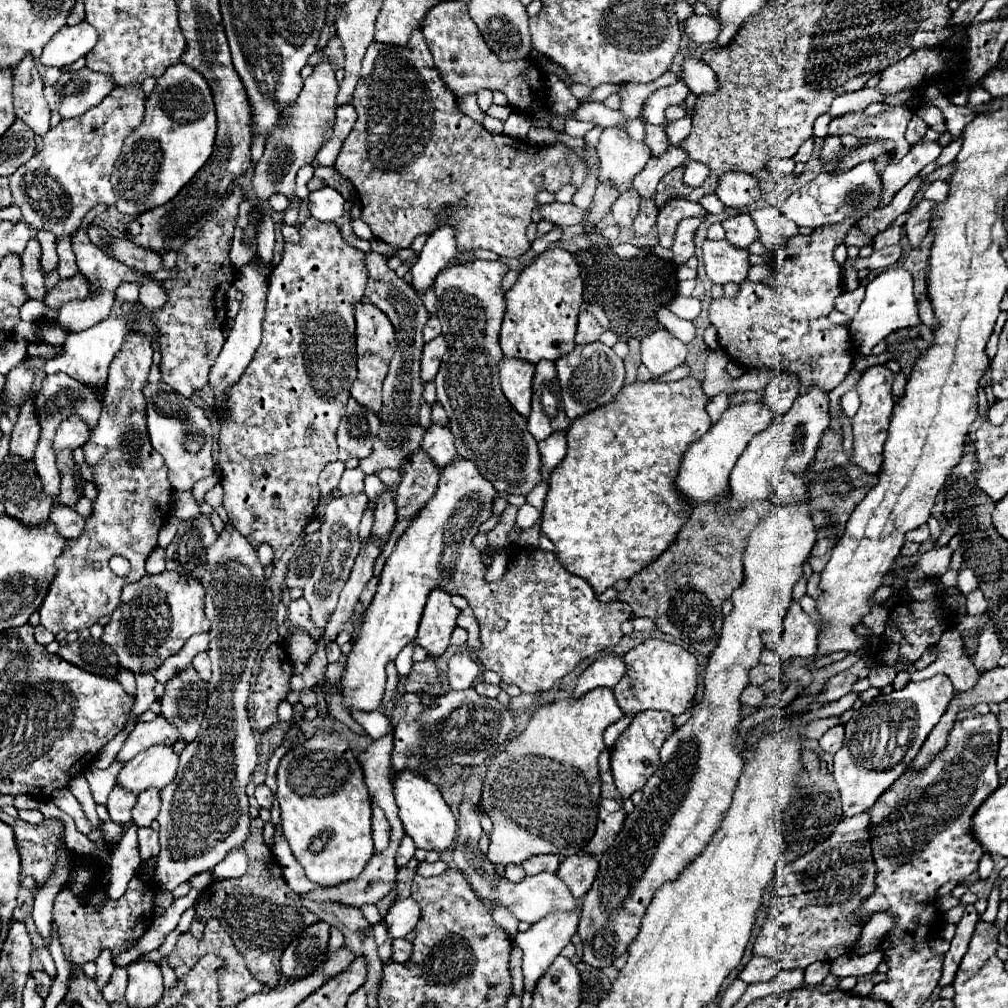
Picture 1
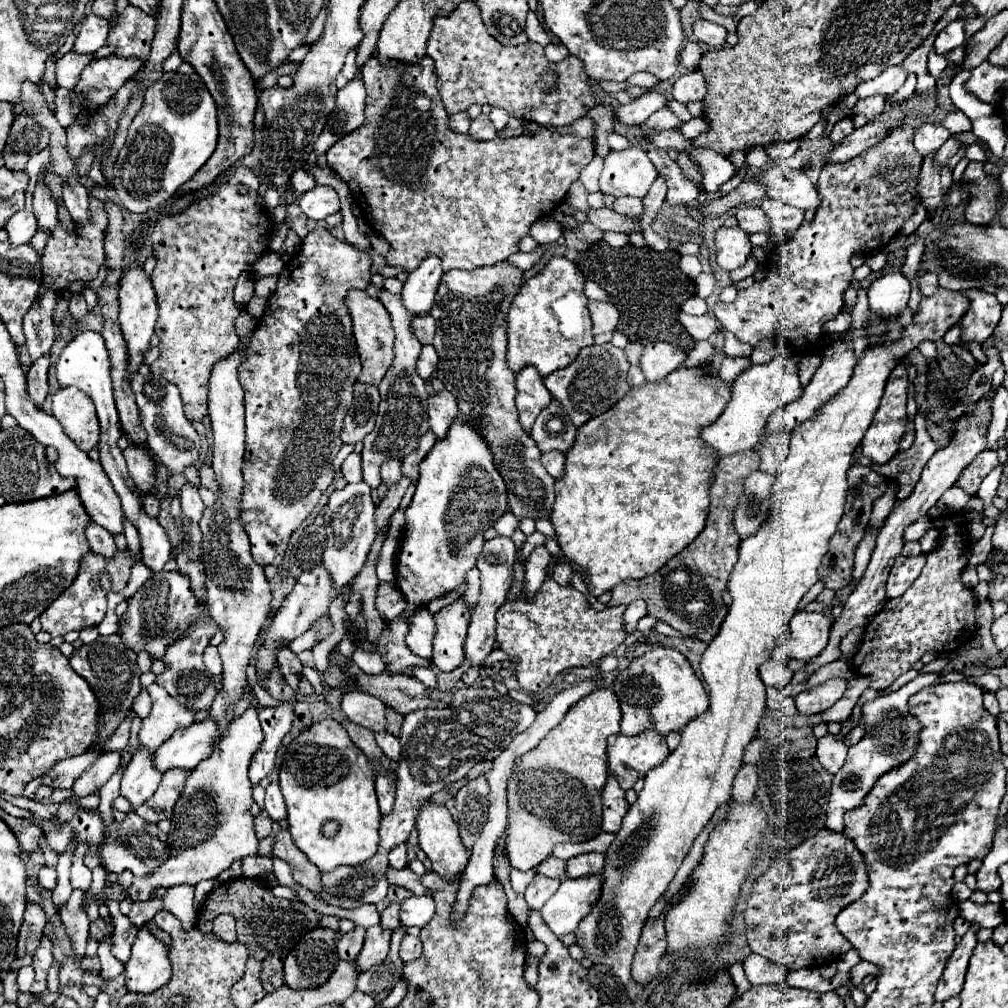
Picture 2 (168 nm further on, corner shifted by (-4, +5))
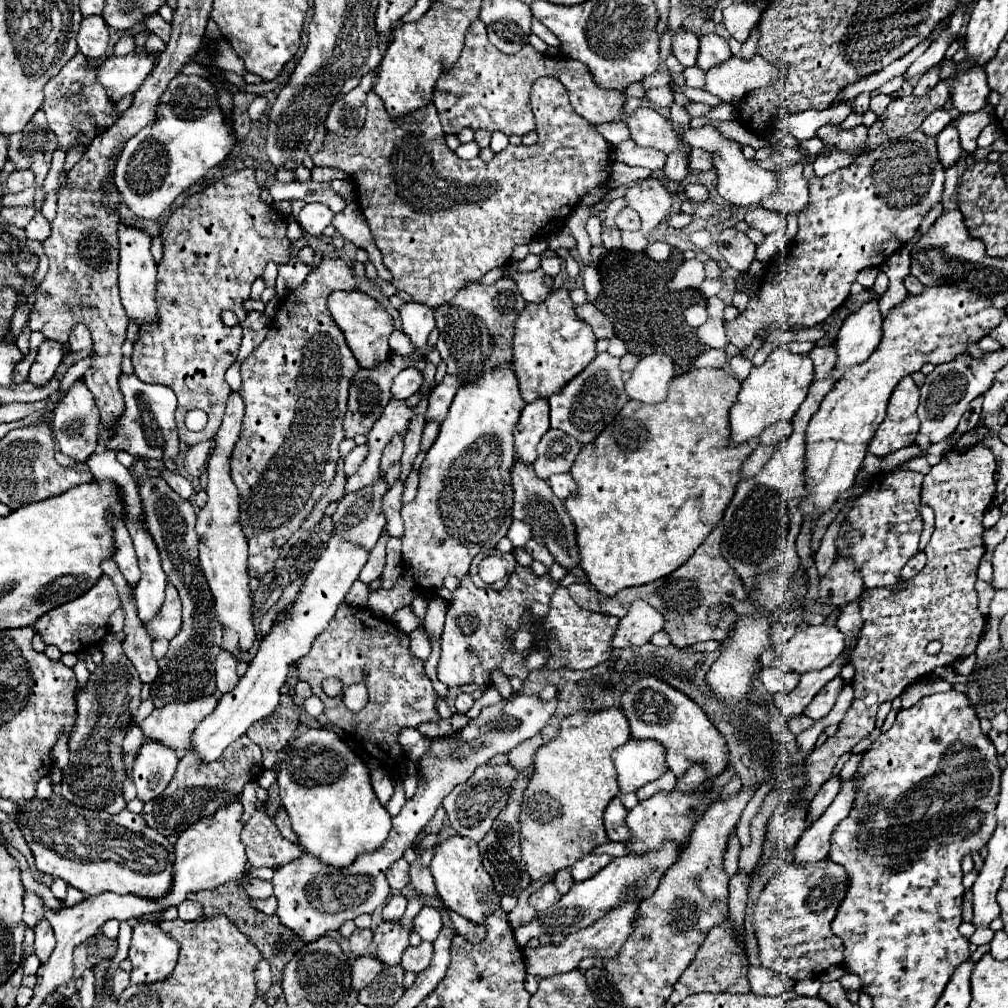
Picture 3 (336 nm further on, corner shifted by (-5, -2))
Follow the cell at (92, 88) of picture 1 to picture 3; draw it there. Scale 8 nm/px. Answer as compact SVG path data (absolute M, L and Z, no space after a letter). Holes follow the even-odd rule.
M132 53L132 55L124 55L124 57L112 55L112 57L104 59L98 65L98 79L106 87L110 99L118 103L124 95L134 93L144 83L144 79L150 75L150 71L154 69L154 65L156 65L156 57L154 55L148 55L148 53L144 53L144 55L142 53Z

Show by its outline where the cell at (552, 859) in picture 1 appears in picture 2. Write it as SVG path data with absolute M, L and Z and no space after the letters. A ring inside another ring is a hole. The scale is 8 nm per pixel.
M549 856L537 866L537 872L543 876L551 876L551 878L565 878L565 860Z

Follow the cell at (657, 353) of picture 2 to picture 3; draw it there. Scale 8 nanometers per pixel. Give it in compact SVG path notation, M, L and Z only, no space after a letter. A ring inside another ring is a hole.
M652 353L638 361L624 391L630 399L642 403L660 403L666 399L668 383L674 377L674 363L664 353Z

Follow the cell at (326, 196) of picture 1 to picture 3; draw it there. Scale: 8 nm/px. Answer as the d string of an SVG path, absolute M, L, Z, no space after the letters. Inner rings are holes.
M310 203L310 205L304 205L304 209L300 211L300 215L298 215L296 221L300 223L300 227L306 233L320 237L322 231L324 231L324 227L328 227L332 223L332 219L334 219L334 213L326 205L322 205L322 203Z

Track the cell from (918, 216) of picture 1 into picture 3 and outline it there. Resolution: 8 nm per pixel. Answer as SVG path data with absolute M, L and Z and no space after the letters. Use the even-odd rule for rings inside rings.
M952 123L946 125L936 139L938 139L938 155L940 155L940 161L942 161L944 169L956 165L956 161L960 159L960 153L962 153L956 127Z

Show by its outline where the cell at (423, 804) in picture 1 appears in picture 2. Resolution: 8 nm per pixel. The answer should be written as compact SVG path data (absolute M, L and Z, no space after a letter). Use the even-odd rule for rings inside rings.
M425 800L419 806L419 814L415 818L415 828L419 832L419 846L427 854L427 858L433 860L433 870L439 872L439 876L453 878L453 876L457 876L457 874L463 872L465 864L469 862L471 852L461 844L457 824L451 818L451 812L447 810L445 804L435 804L431 800Z

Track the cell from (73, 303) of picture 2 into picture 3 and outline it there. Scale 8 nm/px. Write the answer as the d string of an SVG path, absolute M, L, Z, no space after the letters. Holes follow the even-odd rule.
M78 325L72 335L70 335L70 351L86 351L86 349L92 349L92 343L90 343L90 331L86 331L86 327Z

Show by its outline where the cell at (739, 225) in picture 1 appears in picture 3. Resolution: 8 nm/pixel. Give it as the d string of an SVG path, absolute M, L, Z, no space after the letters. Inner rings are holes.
M756 207L756 209L750 209L746 213L746 219L744 219L750 227L762 231L764 235L770 235L774 231L780 231L780 229L786 229L786 217L778 211L766 211L764 207Z

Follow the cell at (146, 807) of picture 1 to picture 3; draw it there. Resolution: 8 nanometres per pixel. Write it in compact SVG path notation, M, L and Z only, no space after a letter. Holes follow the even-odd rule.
M248 735L236 739L230 747L224 749L222 757L212 763L204 763L196 751L188 751L180 759L174 779L170 781L166 791L144 805L142 817L164 837L178 835L196 821L214 815L220 807L226 807L228 803L238 799L242 795L244 785L258 779L262 773L262 751L256 743L248 739Z

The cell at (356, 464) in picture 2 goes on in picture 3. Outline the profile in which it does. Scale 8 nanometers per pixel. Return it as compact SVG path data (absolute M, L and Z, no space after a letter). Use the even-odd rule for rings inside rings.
M356 445L344 459L344 471L346 475L354 475L354 471L358 471L358 467L362 465L362 461L366 459L368 455L368 445Z

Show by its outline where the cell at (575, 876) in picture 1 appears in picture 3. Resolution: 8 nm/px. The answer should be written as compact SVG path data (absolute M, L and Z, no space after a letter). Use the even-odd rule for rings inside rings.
M586 855L582 857L578 863L574 863L572 867L572 877L576 881L586 881L590 879L592 875L596 875L600 869L604 869L608 863L612 861L610 855Z

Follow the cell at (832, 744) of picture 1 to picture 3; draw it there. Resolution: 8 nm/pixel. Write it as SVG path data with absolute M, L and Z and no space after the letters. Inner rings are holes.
M838 777L828 779L828 781L820 787L820 791L818 791L818 795L812 799L810 809L808 809L808 815L806 815L806 823L808 823L808 825L812 825L814 821L818 821L818 819L822 817L822 813L826 811L826 807L834 801L838 789L840 789L840 779L838 779Z

